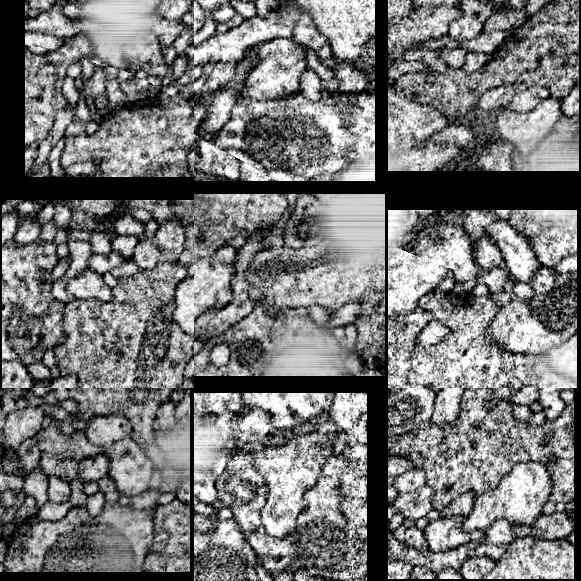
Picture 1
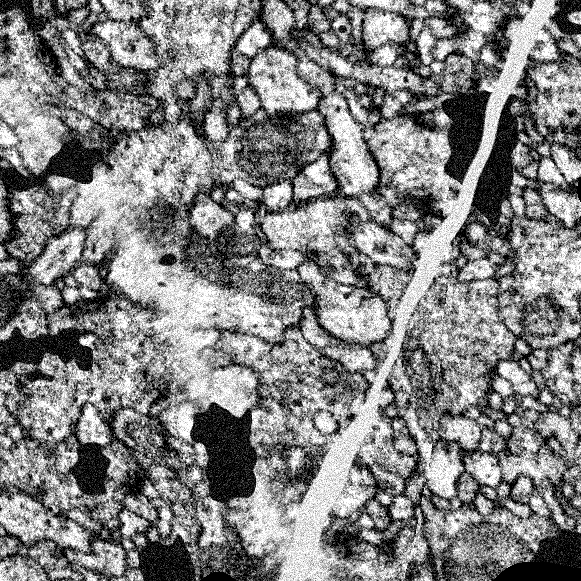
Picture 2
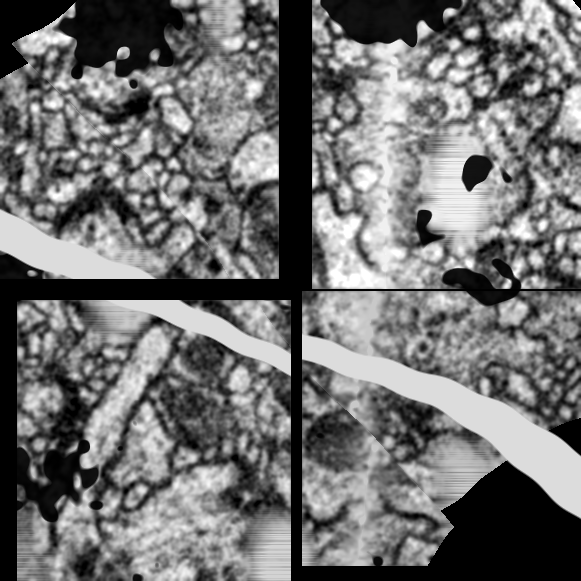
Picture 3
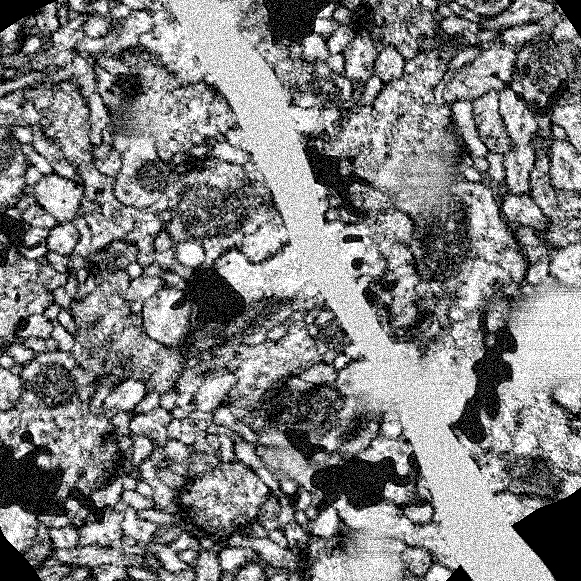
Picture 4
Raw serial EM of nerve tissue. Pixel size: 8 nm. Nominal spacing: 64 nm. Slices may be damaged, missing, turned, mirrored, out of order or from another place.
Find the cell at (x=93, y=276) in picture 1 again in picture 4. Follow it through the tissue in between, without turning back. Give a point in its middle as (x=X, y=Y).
(x=125, y=395)

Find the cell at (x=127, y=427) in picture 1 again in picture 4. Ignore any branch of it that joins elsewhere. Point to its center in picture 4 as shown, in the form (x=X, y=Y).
(x=61, y=238)

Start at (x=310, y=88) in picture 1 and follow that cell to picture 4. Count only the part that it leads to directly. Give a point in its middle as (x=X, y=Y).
(x=389, y=422)

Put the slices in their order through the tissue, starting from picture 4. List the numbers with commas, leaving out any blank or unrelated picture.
4, 3, 2, 1

